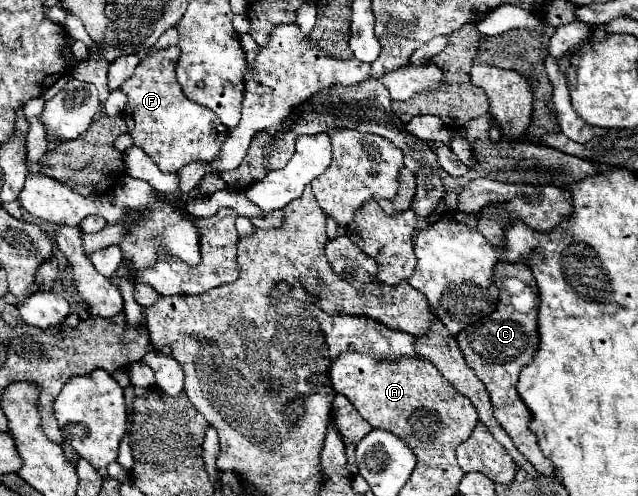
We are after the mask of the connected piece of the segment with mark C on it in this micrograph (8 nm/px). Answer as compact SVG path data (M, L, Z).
M498 263L494 269L494 283L500 289L500 301L496 311L474 323L464 327L456 335L456 343L468 363L468 367L474 371L474 375L486 385L490 401L492 401L492 411L500 427L510 435L514 441L514 447L534 465L538 473L550 473L554 475L552 461L544 457L536 435L530 431L530 411L526 405L522 405L522 399L518 397L516 391L516 381L522 365L528 365L532 361L532 353L536 353L538 345L538 287L524 263Z

